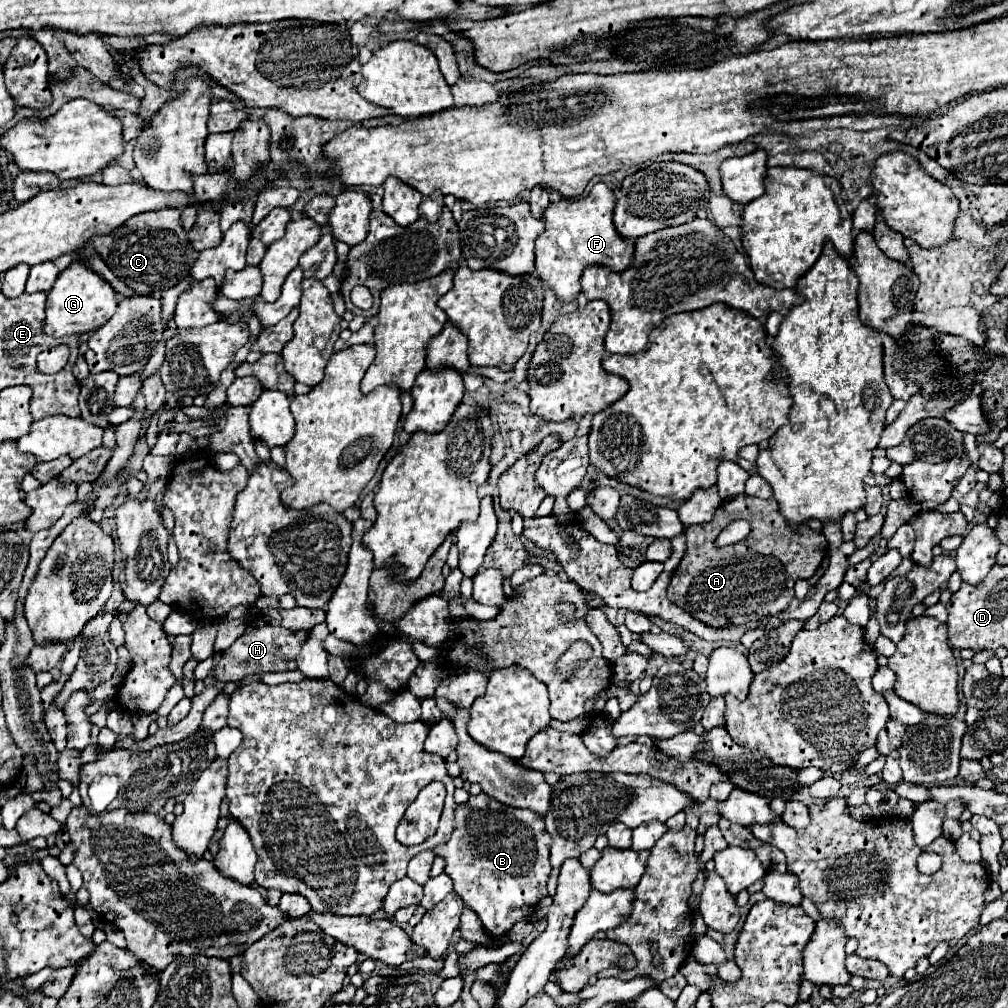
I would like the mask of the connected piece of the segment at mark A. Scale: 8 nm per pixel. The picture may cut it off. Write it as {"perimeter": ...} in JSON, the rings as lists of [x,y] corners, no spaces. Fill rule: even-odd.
{"perimeter":[[[737,495],[725,501],[717,509],[713,521],[687,527],[685,537],[687,551],[673,571],[667,595],[677,607],[715,629],[747,625],[785,611],[793,599],[795,581],[811,579],[827,553],[827,539],[823,533],[809,529],[809,525],[789,531],[785,519],[781,519],[777,511],[775,499],[765,501],[749,495]],[[735,519],[747,519],[751,523],[747,539],[735,545],[715,547],[721,529]]]}

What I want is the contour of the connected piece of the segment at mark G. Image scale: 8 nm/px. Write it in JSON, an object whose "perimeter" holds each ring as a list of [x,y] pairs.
{"perimeter":[[[75,259],[67,269],[63,269],[57,275],[57,281],[47,293],[47,309],[45,309],[47,317],[45,317],[43,331],[51,337],[65,337],[71,333],[95,331],[111,319],[117,303],[119,299],[115,289],[99,273],[95,273],[85,261]]]}

